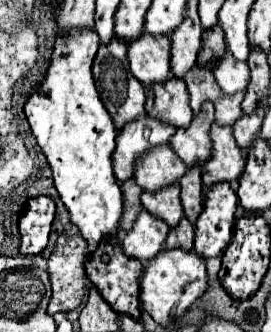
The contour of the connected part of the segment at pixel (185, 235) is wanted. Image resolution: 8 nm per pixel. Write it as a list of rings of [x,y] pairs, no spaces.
[[[183,217],[181,223],[177,227],[169,229],[167,241],[165,241],[165,249],[185,249],[191,251],[193,249],[193,225]]]

